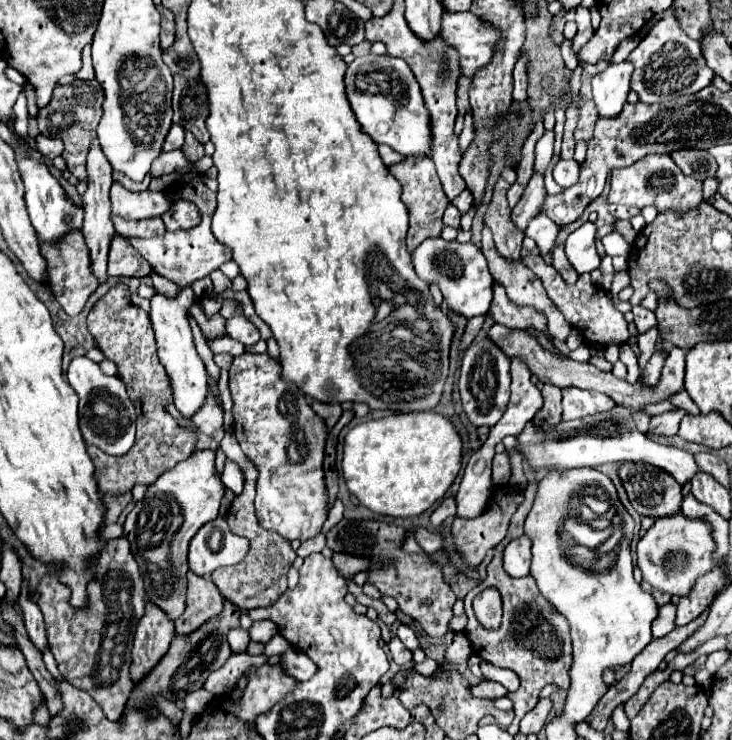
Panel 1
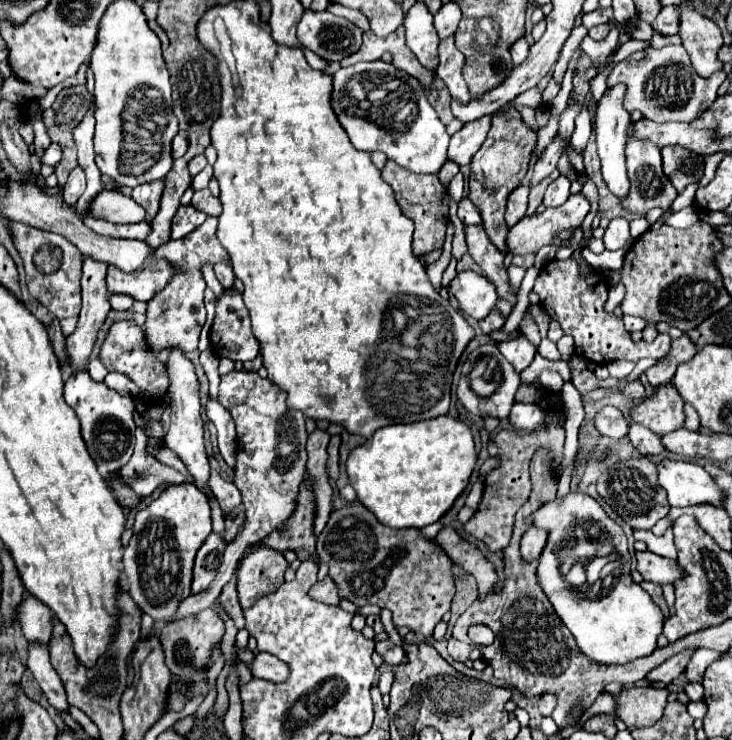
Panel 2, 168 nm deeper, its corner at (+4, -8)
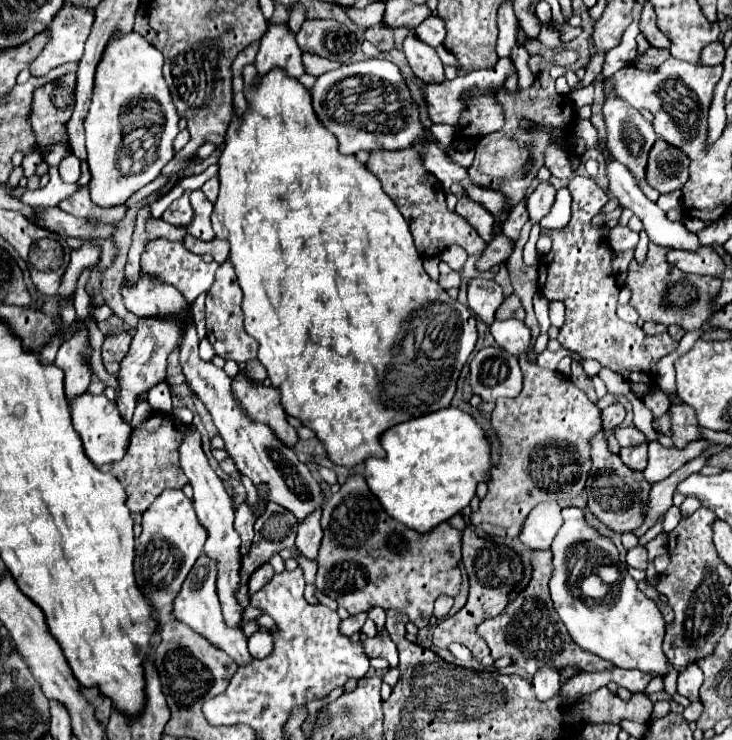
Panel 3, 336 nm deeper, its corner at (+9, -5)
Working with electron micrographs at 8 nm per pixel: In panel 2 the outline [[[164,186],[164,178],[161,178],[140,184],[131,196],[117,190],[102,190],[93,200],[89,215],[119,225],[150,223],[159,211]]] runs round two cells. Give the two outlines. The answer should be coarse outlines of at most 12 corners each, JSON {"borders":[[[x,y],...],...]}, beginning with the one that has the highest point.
{"borders":[[[164,178],[150,180],[133,189],[131,198],[148,211],[152,222],[159,211]],[[102,190],[89,215],[113,224],[144,222],[148,211],[117,190]]]}

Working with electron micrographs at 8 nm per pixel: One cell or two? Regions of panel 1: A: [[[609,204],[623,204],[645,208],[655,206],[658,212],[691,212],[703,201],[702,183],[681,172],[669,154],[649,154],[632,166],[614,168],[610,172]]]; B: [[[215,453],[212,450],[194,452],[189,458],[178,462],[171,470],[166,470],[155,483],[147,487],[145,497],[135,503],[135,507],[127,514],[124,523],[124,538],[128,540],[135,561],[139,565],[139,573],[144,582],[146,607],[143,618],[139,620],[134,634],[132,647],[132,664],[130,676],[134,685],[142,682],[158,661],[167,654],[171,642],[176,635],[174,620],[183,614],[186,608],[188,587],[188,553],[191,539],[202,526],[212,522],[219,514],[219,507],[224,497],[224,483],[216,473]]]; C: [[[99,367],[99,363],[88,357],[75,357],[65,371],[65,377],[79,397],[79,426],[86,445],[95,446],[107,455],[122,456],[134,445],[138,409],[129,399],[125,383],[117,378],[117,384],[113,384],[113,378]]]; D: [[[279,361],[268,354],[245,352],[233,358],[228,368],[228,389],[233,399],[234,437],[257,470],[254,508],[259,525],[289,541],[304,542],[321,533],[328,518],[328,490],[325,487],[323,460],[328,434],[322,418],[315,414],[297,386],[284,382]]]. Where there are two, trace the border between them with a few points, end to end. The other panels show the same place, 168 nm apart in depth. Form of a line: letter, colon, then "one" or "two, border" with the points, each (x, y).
A: one
B: two, border (146, 601), (152, 601), (173, 621)
C: one
D: one

